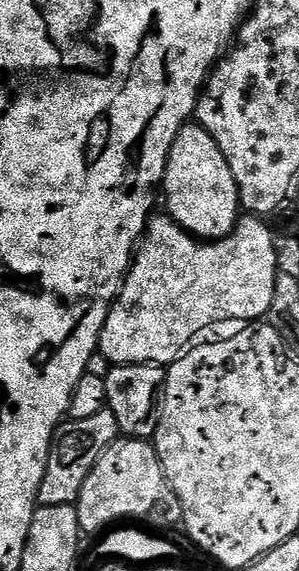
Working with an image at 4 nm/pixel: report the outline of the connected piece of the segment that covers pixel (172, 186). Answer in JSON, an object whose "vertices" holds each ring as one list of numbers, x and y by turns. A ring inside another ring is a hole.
{"vertices":[[188,122,173,138,163,175,161,196,167,199,166,215,196,240,210,242,229,235,241,219,239,187,221,154,221,146,197,122]]}

